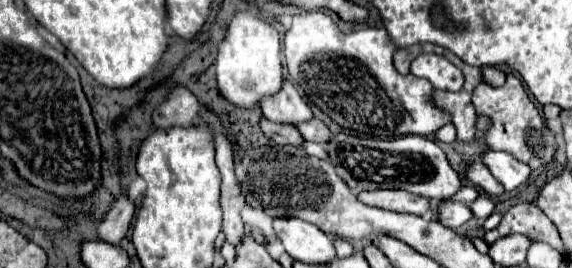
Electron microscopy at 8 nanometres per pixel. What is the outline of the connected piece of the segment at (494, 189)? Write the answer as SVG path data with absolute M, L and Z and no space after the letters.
M477 156L477 160L467 168L465 176L467 176L477 188L481 188L481 192L485 192L485 194L489 194L489 196L499 196L499 194L503 194L503 190L505 190L505 188L495 180L495 176L489 172L489 168L483 166L483 162L479 160L479 156Z

